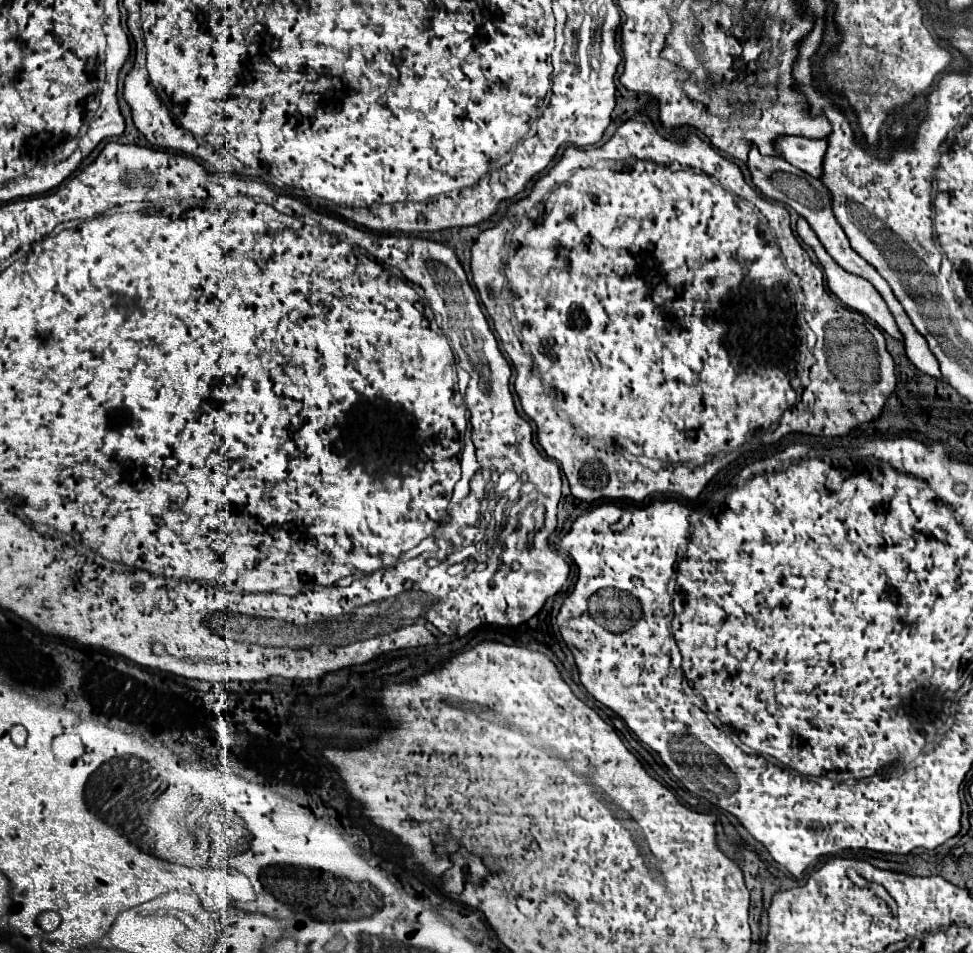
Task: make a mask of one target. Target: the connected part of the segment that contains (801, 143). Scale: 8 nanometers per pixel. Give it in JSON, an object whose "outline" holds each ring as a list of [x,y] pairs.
{"outline":[[[780,137],[776,141],[782,157],[794,167],[806,171],[812,177],[822,175],[822,155],[826,153],[826,139],[804,139],[804,137]]]}

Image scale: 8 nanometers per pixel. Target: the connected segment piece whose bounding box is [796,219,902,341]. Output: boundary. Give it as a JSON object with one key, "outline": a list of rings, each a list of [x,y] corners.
{"outline":[[[798,219],[798,223],[796,223],[796,233],[798,233],[798,237],[806,243],[806,245],[810,245],[812,249],[814,249],[814,253],[816,253],[816,257],[818,257],[818,261],[820,261],[820,265],[824,267],[824,273],[826,273],[826,281],[828,281],[828,287],[830,287],[830,291],[844,303],[844,305],[848,305],[850,309],[854,309],[854,311],[858,311],[858,313],[864,313],[864,315],[868,315],[882,331],[886,331],[890,337],[894,337],[894,339],[898,339],[898,341],[902,341],[902,333],[898,331],[898,325],[894,323],[894,317],[890,315],[890,309],[886,307],[886,303],[884,303],[884,299],[878,295],[878,291],[874,291],[874,287],[868,283],[868,281],[864,281],[864,279],[860,279],[860,277],[856,277],[856,275],[852,275],[852,273],[848,273],[848,271],[842,271],[842,267],[826,253],[826,249],[822,247],[822,243],[818,241],[818,237],[814,235],[814,231],[810,229],[810,225],[804,221],[804,219]]]}

